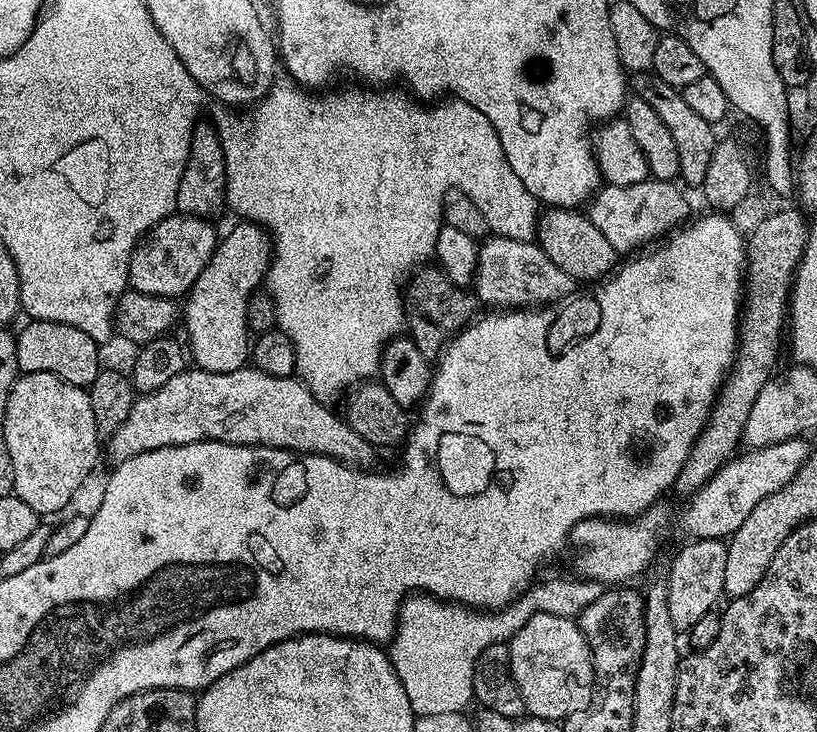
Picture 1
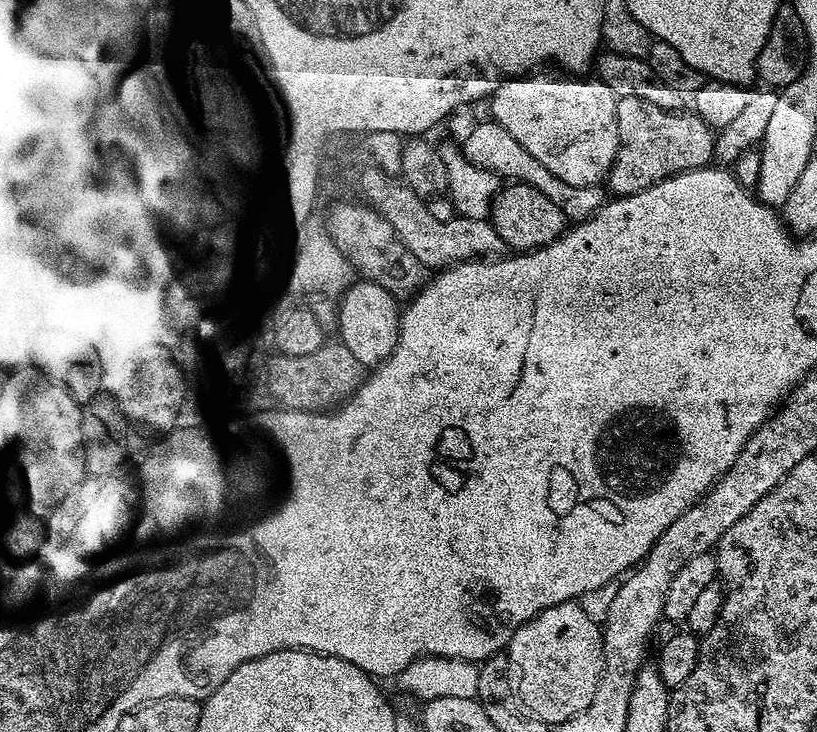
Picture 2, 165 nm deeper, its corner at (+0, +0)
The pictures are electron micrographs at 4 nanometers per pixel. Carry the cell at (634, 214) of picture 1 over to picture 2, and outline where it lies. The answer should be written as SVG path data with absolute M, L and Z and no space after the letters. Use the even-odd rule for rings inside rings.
M485 118L481 124L480 121L473 123L470 134L463 139L462 144L464 144L462 151L473 167L495 172L505 181L529 184L542 190L542 194L546 194L546 198L550 198L550 202L554 202L554 206L558 206L558 210L562 210L562 214L569 221L589 220L600 209L602 197L600 197L601 189L599 187L570 186L568 183L562 182L562 178L550 174L550 170L546 166L542 166L538 162L538 158L534 158L534 154L530 154L526 150L526 146L522 146L522 142L518 142L518 138L512 137L510 130L506 130L491 118Z

